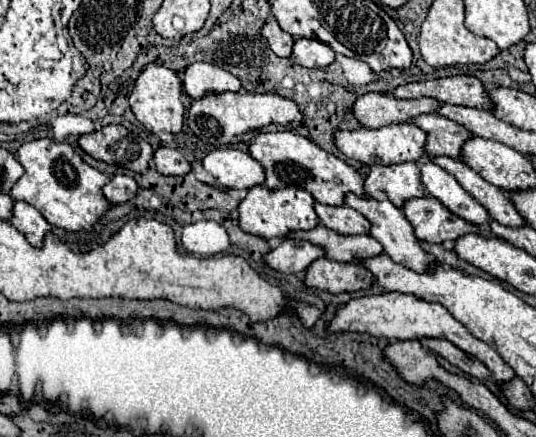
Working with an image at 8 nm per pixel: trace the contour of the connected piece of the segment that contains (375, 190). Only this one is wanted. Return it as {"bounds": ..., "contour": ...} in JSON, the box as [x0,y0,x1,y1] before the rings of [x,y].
{"bounds":[364,162,424,208],"contour":[[[414,162],[394,166],[370,166],[364,190],[370,198],[390,200],[396,208],[402,208],[406,200],[424,196],[420,168]]]}

